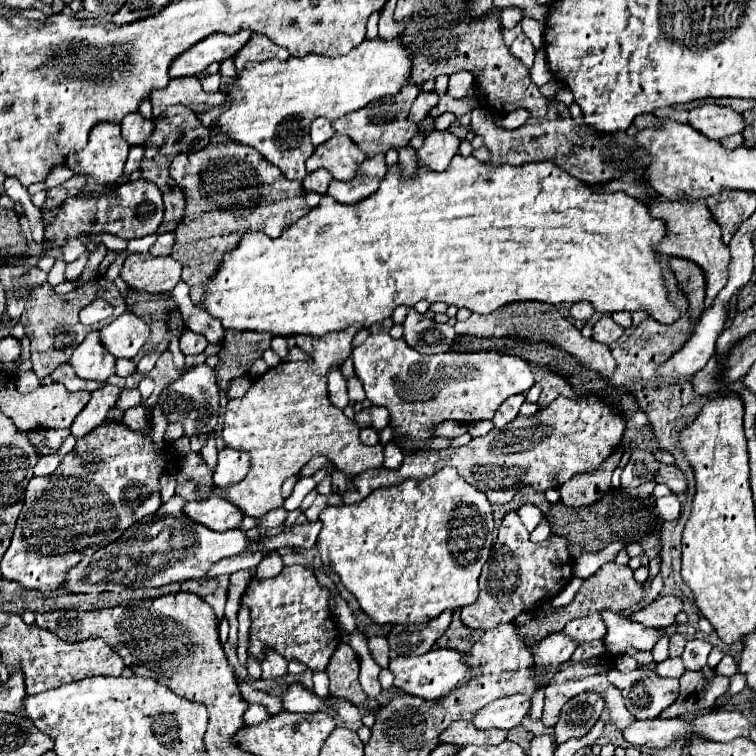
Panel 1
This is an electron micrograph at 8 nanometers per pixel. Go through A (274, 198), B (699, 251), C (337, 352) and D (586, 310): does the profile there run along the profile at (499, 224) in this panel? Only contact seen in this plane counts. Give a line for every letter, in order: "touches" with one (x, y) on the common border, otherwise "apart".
A: touches (240, 239)
B: touches (664, 226)
C: touches (326, 334)
D: touches (588, 302)

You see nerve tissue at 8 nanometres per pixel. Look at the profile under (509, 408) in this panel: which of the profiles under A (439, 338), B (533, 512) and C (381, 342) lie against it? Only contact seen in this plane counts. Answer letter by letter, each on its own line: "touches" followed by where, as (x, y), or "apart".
A: apart
B: apart
C: touches (504, 400)

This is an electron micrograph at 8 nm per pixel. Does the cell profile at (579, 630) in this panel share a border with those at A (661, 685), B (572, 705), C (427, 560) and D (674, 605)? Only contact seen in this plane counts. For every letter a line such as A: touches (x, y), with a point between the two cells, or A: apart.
A: apart
B: apart
C: apart
D: apart

